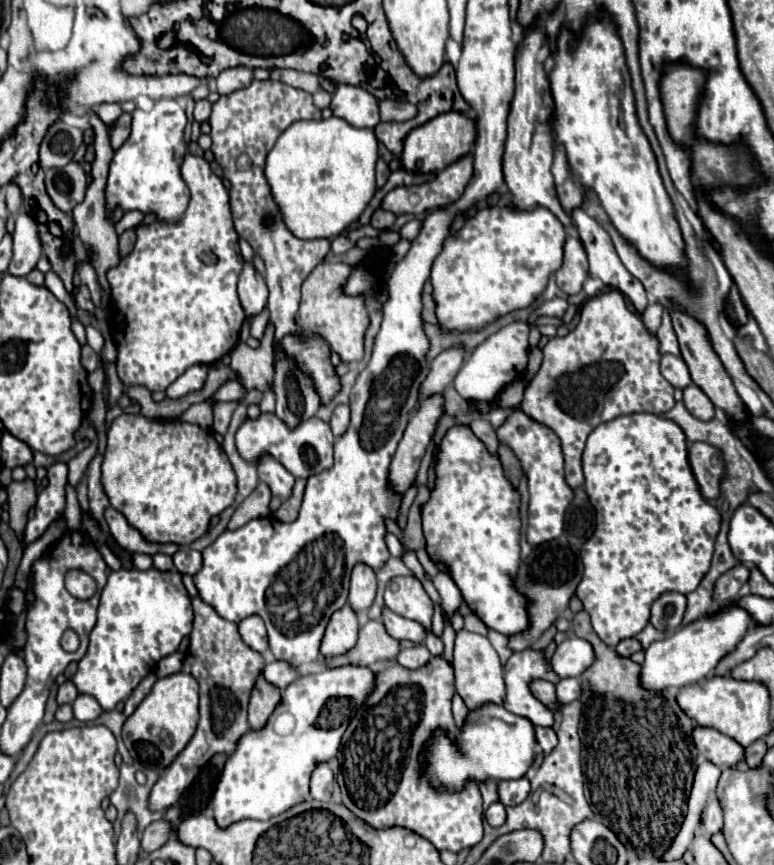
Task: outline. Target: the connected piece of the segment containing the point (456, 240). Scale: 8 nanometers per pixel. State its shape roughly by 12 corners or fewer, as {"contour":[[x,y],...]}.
{"contour":[[484,207],[432,263],[436,319],[480,331],[562,265],[546,207]]}

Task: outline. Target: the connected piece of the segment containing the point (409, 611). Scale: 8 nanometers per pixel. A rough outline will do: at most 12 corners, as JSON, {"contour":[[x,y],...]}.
{"contour":[[394,577],[386,607],[426,629],[432,655],[444,651],[432,633],[434,603],[416,577]]}

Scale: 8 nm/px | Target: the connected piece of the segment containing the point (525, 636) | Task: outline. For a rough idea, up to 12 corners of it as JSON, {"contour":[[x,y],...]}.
{"contour":[[564,539],[534,547],[514,589],[530,627],[508,637],[528,649],[568,607],[582,561]]}

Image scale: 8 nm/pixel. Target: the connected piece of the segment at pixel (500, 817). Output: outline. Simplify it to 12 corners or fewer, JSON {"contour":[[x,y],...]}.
{"contour":[[492,803],[486,811],[486,821],[500,827],[506,821],[502,803]]}

